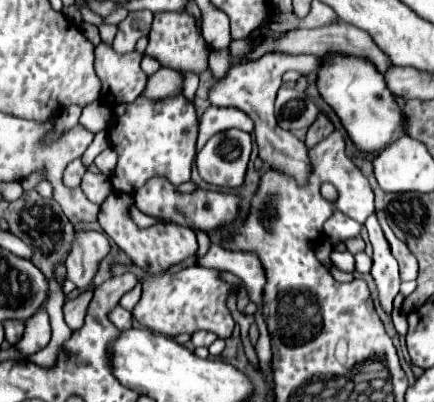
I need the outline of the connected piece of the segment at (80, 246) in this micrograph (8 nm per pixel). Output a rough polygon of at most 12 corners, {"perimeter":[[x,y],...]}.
{"perimeter":[[96,230],[76,232],[66,258],[66,276],[78,290],[110,252]]}

